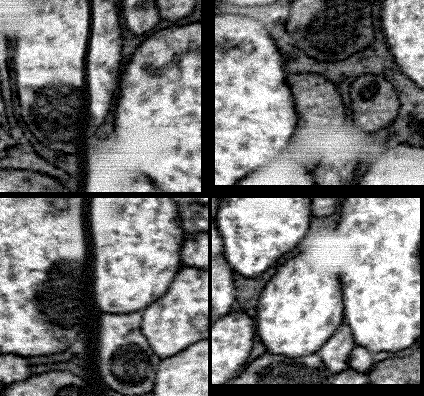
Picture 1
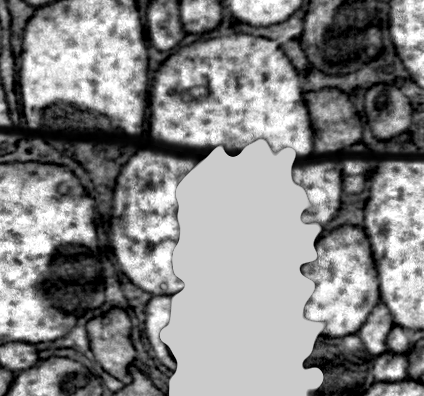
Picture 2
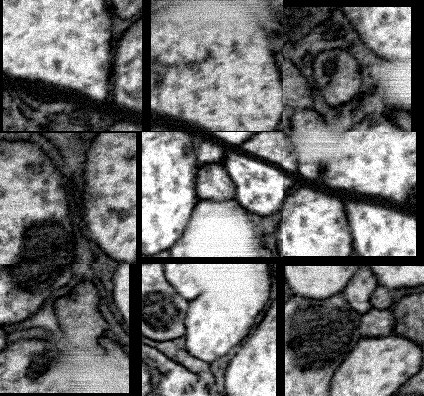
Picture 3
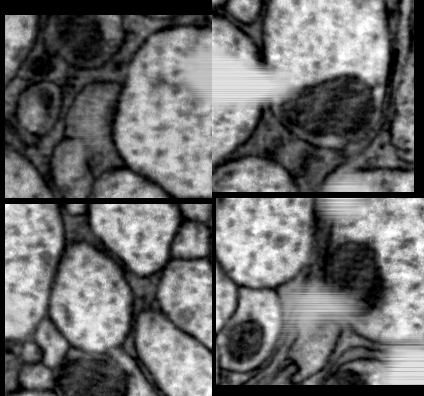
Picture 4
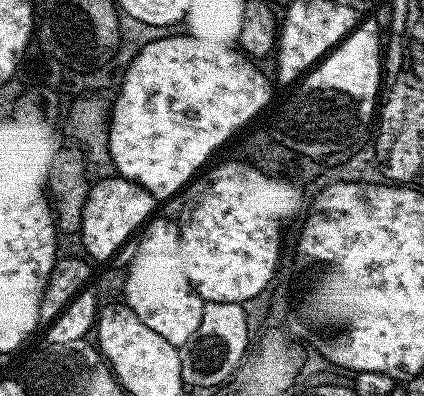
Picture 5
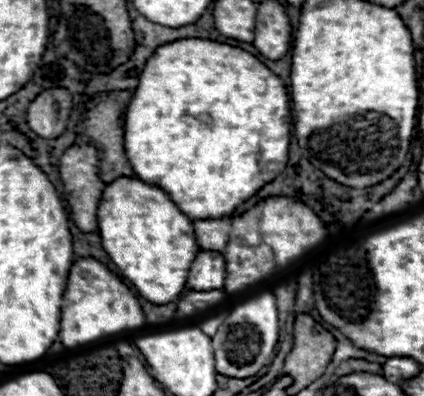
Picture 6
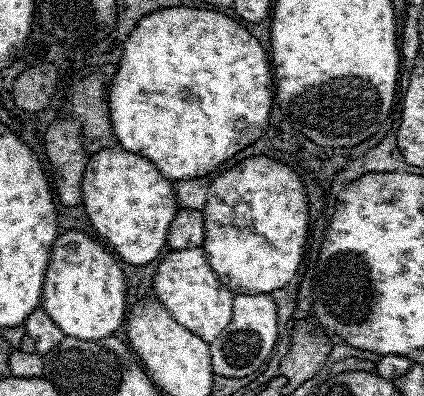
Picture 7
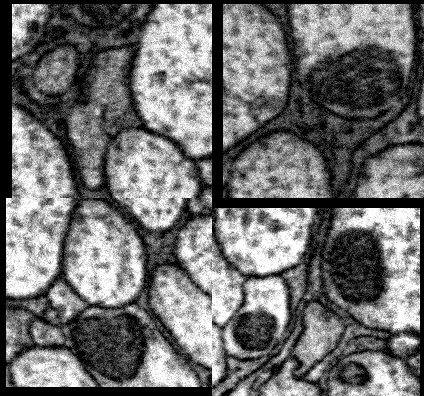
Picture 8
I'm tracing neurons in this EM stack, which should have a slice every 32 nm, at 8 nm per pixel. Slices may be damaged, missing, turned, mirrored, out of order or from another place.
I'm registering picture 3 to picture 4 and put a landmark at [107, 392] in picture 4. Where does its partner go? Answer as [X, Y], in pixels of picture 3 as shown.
[307, 338]

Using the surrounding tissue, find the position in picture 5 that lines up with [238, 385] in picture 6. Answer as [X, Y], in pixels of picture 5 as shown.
[203, 391]

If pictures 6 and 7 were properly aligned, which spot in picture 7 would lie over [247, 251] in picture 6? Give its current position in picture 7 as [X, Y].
[226, 210]

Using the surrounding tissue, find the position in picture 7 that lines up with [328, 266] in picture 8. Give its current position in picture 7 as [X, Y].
[317, 285]

